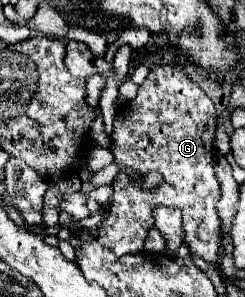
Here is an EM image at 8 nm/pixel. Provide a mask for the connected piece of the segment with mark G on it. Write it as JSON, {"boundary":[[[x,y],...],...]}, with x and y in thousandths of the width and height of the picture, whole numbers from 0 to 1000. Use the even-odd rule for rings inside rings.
{"boundary":[[[690,215],[624,222],[592,276],[567,290],[559,323],[527,357],[494,357],[469,391],[469,431],[453,444],[461,552],[502,572],[535,566],[576,586],[576,606],[535,599],[518,579],[486,579],[461,606],[461,680],[445,721],[404,761],[396,808],[461,842],[478,862],[584,848],[600,781],[624,768],[624,707],[641,694],[706,694],[747,714],[747,822],[780,855],[878,889],[902,889],[902,741],[878,687],[902,667],[894,613],[869,545],[869,471],[886,438],[878,350],[845,316],[771,269],[731,229]],[[600,579],[657,579],[665,613],[624,633],[592,633]]]}

